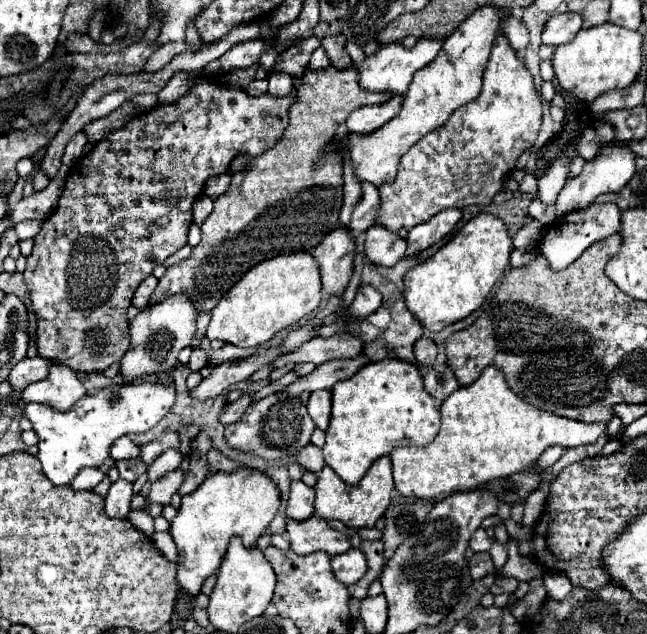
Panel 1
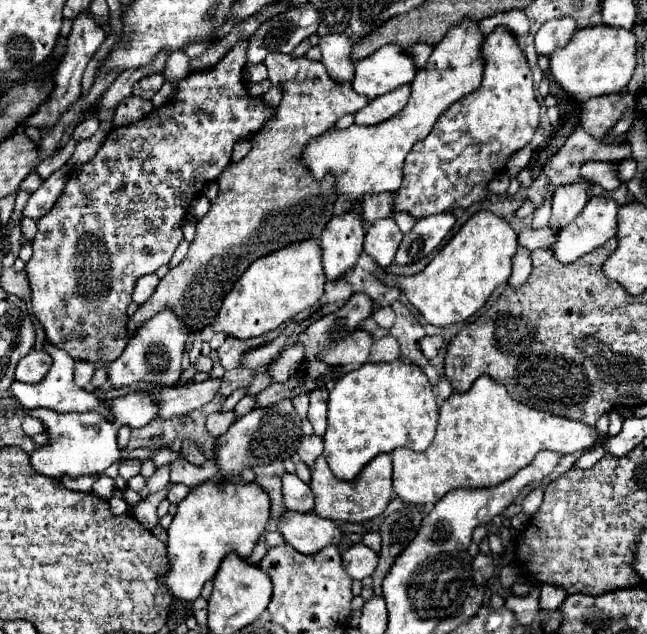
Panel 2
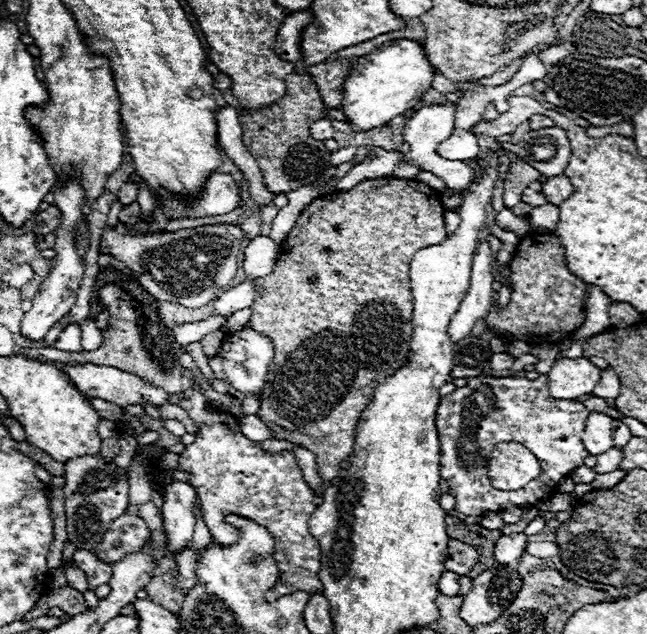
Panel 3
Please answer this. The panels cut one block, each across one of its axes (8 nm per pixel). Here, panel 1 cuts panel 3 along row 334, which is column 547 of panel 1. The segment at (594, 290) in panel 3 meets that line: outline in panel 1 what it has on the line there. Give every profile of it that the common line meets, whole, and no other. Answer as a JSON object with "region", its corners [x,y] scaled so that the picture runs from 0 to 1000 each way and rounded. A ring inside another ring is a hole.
{"region":[[[847,899],[844,909],[841,909],[841,921],[844,921],[847,940],[853,940],[859,946],[869,946],[884,931],[881,915],[869,902],[862,902],[862,899]]]}

